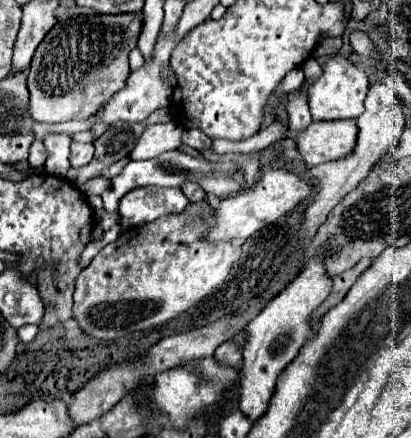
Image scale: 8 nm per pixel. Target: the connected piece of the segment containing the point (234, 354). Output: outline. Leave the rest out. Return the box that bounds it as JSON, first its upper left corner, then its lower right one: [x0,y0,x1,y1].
[214,342,242,366]

